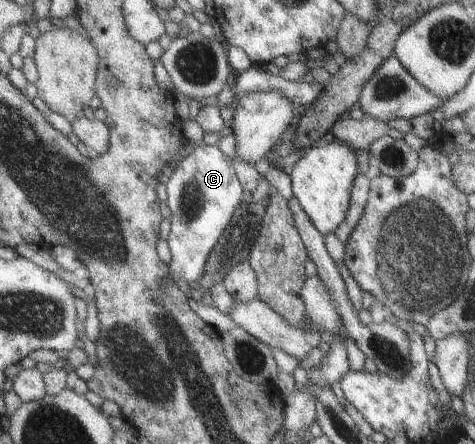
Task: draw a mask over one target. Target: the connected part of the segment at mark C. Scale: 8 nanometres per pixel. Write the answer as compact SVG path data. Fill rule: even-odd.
M198 142L188 156L179 162L175 161L172 167L174 172L168 178L168 182L164 184L166 188L166 200L164 202L170 209L170 218L168 218L170 228L166 237L170 262L167 264L168 276L166 278L174 284L178 280L188 283L196 280L202 274L209 252L222 234L222 230L229 223L232 211L240 203L243 190L232 168L231 158L222 153L217 145L205 145Z

